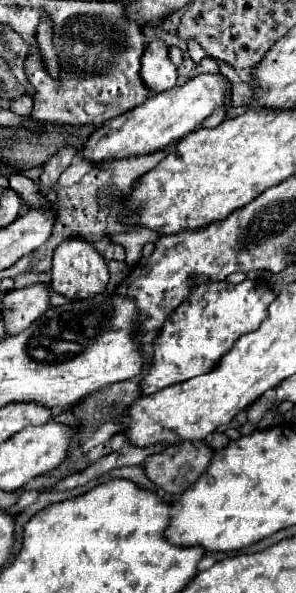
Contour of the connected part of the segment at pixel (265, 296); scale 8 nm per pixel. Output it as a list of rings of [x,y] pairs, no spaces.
[[[244,280],[242,284],[210,282],[192,290],[192,298],[168,316],[168,322],[162,326],[162,332],[154,342],[154,358],[142,380],[142,392],[156,394],[162,388],[214,370],[220,358],[242,334],[260,326],[272,300],[274,292],[266,280]]]

